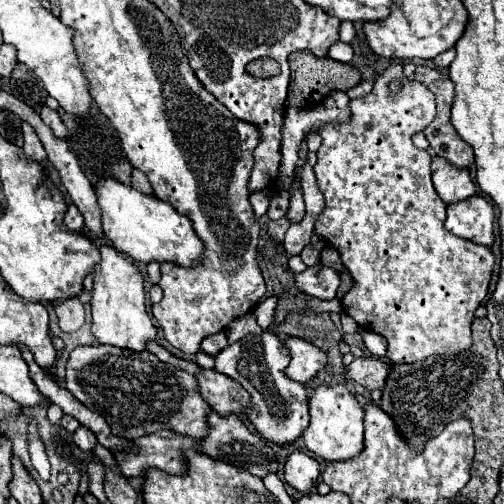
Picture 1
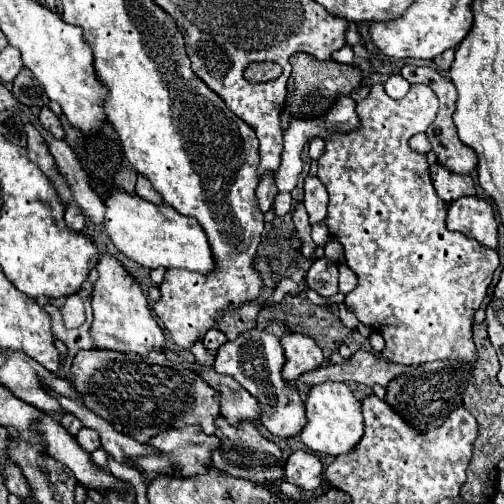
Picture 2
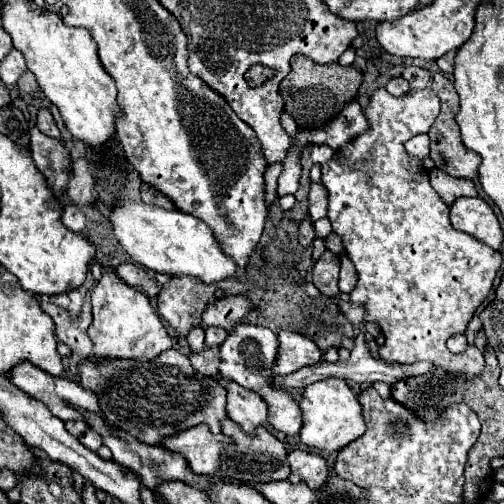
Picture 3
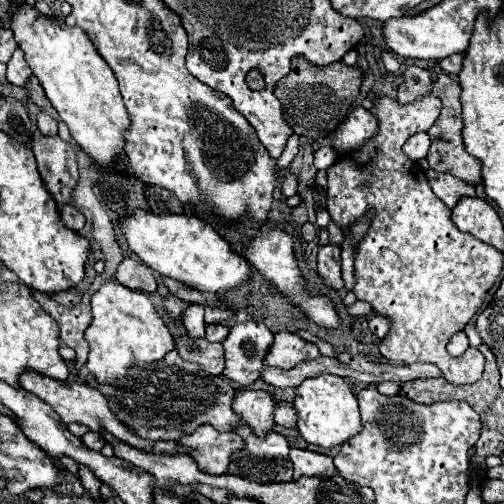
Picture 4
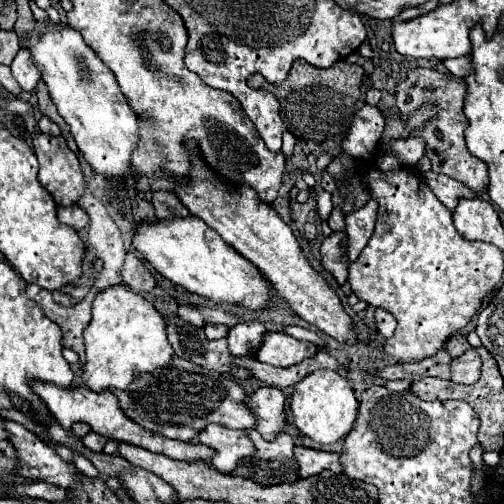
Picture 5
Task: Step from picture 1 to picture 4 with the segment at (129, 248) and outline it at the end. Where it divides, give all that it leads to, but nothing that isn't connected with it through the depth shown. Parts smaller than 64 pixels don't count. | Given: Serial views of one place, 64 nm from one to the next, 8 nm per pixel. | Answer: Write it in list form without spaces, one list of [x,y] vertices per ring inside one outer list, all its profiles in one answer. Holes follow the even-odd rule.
[[[134,210],[120,218],[120,230],[128,242],[128,248],[152,270],[162,276],[170,276],[190,288],[206,292],[228,292],[248,282],[248,262],[234,254],[228,242],[208,224],[194,214],[154,214],[146,210]]]

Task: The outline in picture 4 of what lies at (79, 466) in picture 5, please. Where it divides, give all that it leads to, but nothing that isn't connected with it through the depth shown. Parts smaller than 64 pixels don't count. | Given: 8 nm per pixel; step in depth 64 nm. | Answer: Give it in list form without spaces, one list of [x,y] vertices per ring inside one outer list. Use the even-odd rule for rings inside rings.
[[[80,466],[80,480],[82,480],[82,486],[88,494],[92,494],[94,498],[98,498],[98,488],[100,488],[100,482],[96,476],[92,476],[92,472],[88,472],[84,466]]]

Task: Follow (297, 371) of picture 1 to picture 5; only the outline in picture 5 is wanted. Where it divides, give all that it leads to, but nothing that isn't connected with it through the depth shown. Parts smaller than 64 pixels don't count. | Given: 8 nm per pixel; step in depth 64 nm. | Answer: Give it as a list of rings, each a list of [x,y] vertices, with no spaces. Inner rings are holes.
[[[272,332],[266,336],[262,348],[258,350],[256,358],[260,362],[272,364],[272,366],[280,366],[280,368],[288,368],[294,366],[298,362],[302,362],[304,358],[312,358],[316,356],[318,348],[312,342],[302,342],[296,340],[284,332]]]

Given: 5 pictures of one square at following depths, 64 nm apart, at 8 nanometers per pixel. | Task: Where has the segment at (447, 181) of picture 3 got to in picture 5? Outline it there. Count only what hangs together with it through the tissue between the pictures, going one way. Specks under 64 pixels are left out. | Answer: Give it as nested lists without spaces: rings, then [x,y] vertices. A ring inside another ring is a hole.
[[[428,170],[428,172],[424,172],[424,180],[426,180],[426,184],[430,186],[430,190],[434,192],[434,196],[436,196],[450,212],[454,212],[454,208],[456,208],[456,204],[458,204],[460,198],[474,198],[474,196],[476,196],[474,190],[470,190],[468,186],[464,186],[462,182],[450,178],[450,176],[446,176],[446,174],[436,174],[436,172]]]

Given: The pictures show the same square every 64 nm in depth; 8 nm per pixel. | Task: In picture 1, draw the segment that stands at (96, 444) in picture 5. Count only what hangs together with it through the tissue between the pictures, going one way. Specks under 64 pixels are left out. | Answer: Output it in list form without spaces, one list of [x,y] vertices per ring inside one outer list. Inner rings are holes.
[[[80,426],[80,428],[72,434],[72,440],[74,440],[74,444],[76,444],[80,450],[84,450],[84,452],[90,452],[90,450],[96,446],[96,436],[94,436],[94,432],[88,430],[88,428],[84,428],[84,426]]]

